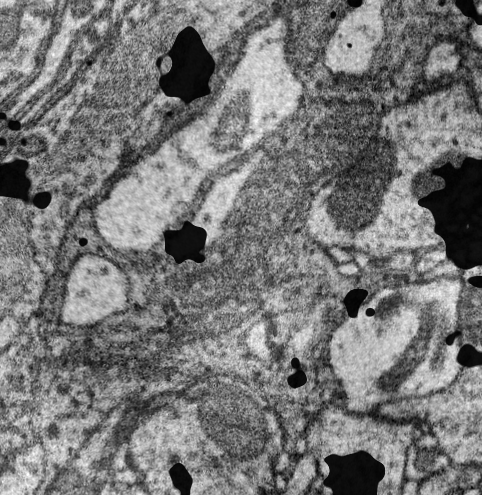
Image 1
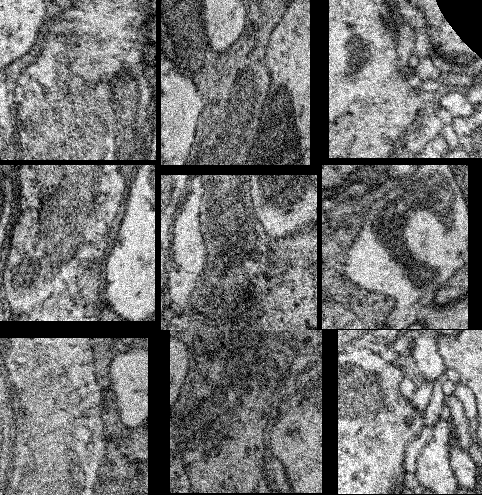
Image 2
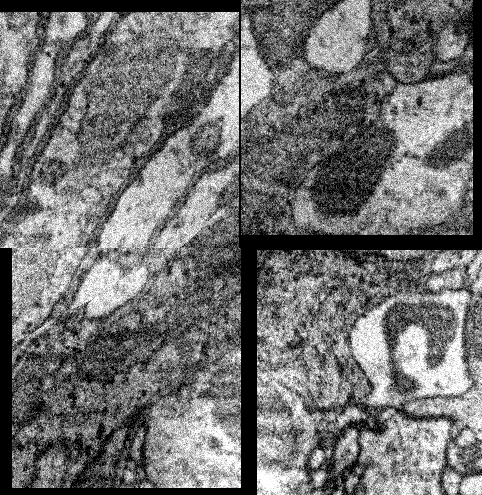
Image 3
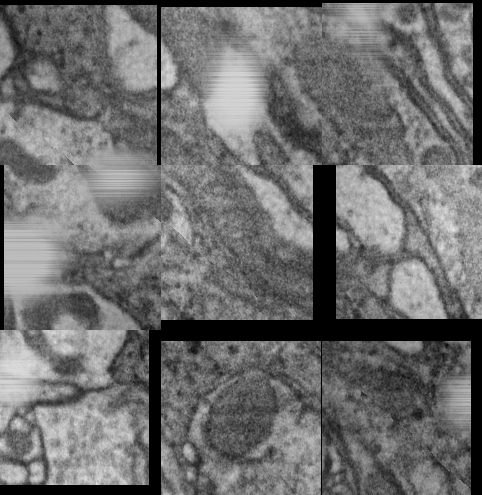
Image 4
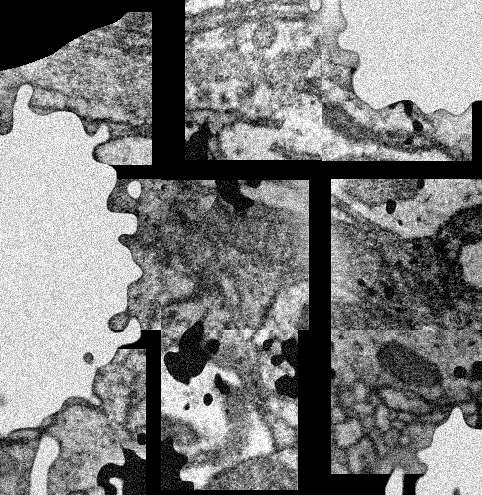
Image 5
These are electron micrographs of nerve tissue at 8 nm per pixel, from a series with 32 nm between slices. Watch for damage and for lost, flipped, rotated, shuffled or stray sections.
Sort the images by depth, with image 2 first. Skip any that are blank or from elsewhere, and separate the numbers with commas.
2, 3, 4, 1, 5

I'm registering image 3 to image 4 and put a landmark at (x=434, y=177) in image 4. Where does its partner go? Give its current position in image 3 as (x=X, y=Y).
(x=75, y=199)

